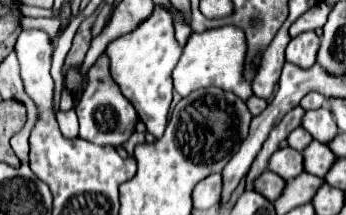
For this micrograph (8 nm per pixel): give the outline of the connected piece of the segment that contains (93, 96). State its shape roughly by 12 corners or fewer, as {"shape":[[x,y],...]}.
{"shape":[[101,54],[75,106],[79,138],[119,146],[137,112]]}

